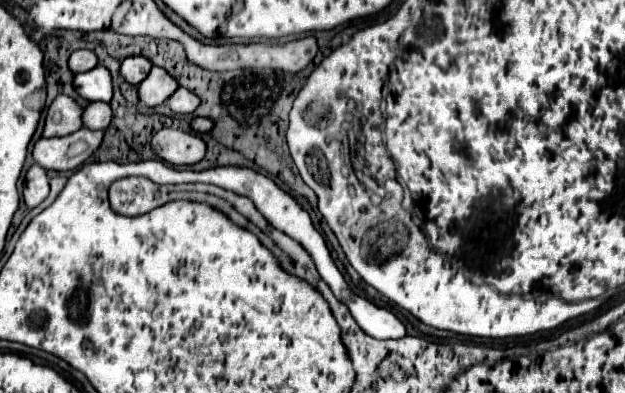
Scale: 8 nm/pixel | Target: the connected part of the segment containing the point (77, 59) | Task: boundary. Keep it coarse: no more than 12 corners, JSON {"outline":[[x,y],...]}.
{"outline":[[90,50],[70,54],[70,72],[88,72],[98,64]]}

